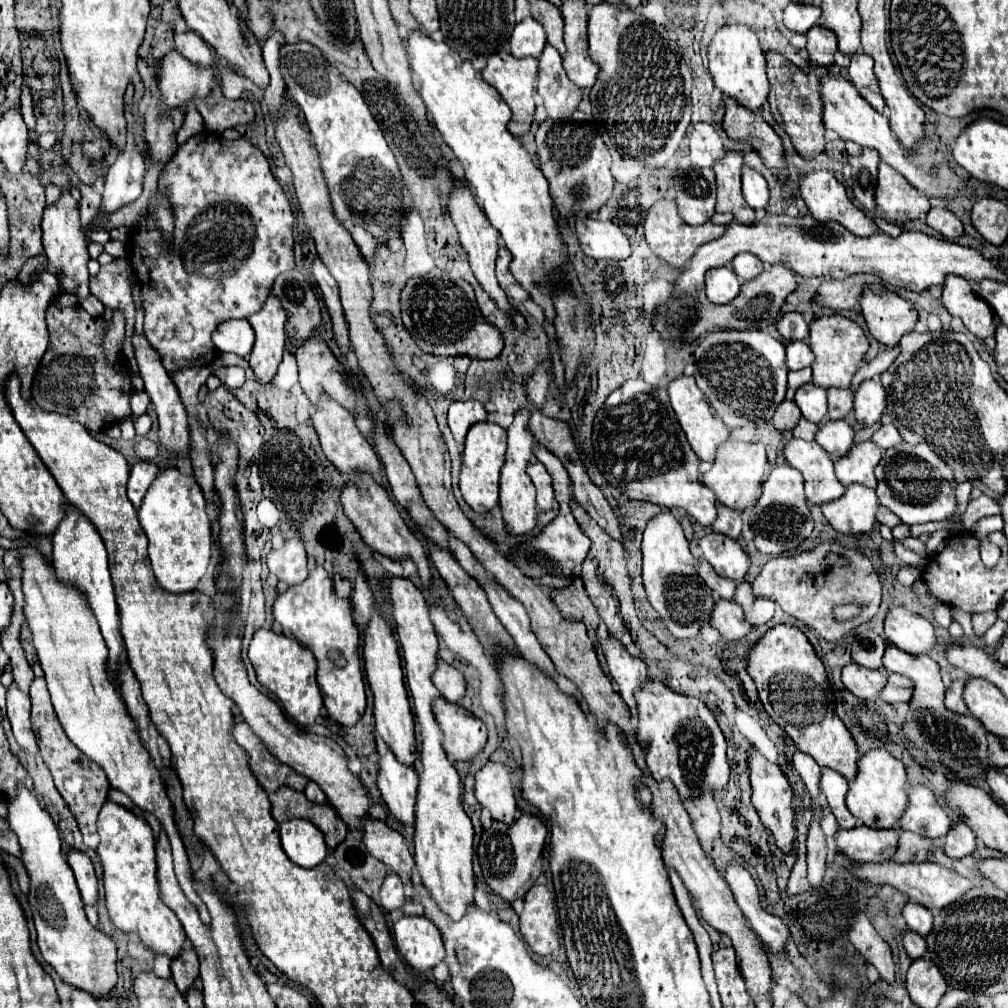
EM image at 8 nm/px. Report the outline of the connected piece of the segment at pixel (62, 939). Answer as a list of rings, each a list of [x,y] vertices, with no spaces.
[[[17,786],[17,794],[5,800],[7,804],[7,822],[17,834],[21,844],[21,862],[29,872],[29,906],[33,910],[33,922],[37,928],[39,950],[63,982],[81,988],[93,996],[107,996],[117,982],[115,962],[117,948],[113,940],[93,928],[83,910],[79,888],[67,860],[61,852],[61,840],[53,818],[41,808],[35,794],[25,786]]]

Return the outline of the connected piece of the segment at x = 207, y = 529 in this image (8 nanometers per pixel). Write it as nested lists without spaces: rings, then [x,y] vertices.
[[[167,468],[163,470],[151,488],[147,490],[143,504],[139,508],[139,522],[149,538],[149,560],[151,568],[155,572],[155,578],[159,586],[171,594],[183,594],[197,590],[199,580],[205,576],[209,560],[211,560],[211,548],[213,548],[213,538],[211,538],[211,524],[205,514],[205,498],[203,492],[195,480],[195,476],[183,474],[177,468]]]

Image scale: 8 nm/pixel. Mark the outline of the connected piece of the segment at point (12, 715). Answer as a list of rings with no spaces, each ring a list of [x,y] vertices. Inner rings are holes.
[[[11,686],[7,690],[7,718],[11,722],[15,740],[19,742],[19,746],[25,752],[39,754],[37,738],[35,738],[35,734],[31,730],[31,722],[29,722],[29,710],[31,710],[29,696],[21,694],[21,690],[17,690],[17,686]]]

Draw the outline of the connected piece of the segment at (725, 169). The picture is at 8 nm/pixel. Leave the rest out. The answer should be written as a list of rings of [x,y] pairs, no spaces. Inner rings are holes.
[[[727,150],[721,160],[713,164],[717,176],[717,212],[731,212],[737,222],[753,222],[755,210],[741,194],[741,166],[743,152]]]

